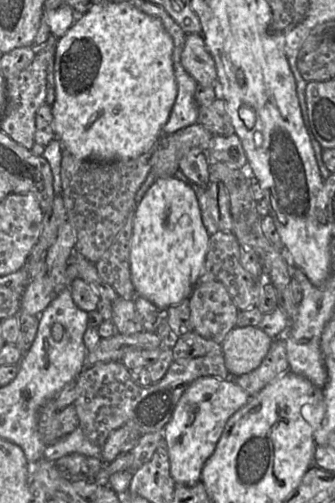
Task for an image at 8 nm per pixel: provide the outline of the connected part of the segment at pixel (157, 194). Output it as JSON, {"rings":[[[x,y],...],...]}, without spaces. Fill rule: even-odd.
{"rings":[[[175,176],[157,178],[135,209],[130,270],[136,294],[161,310],[188,299],[198,283],[209,237],[192,188]]]}

